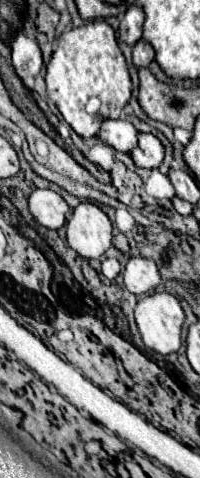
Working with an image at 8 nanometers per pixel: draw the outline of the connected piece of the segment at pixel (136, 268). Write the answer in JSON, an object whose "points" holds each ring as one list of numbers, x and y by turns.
{"points":[[136,256,130,258,126,268,124,268,124,286,136,294,148,294,150,290,154,290,160,284,160,272,156,268,156,262,144,256]]}

